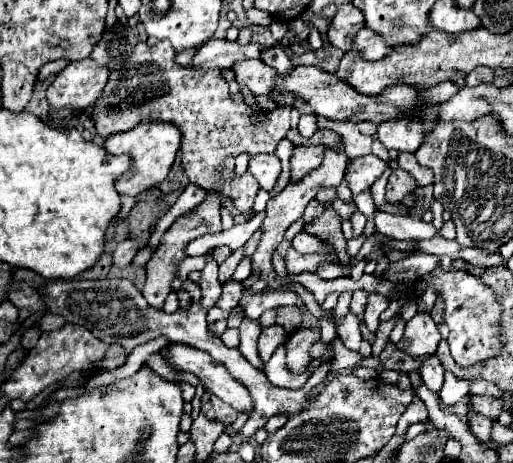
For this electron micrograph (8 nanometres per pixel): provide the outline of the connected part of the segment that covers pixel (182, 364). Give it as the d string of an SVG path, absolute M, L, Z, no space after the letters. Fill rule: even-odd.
M172 342L172 344L168 344L166 360L170 366L174 366L178 370L194 372L210 392L214 392L218 398L228 402L234 410L238 410L238 412L252 410L252 398L250 398L248 390L240 382L232 380L232 376L228 376L226 368L222 364L216 364L216 360L212 360L212 356L208 356L206 352L192 348L188 344Z

